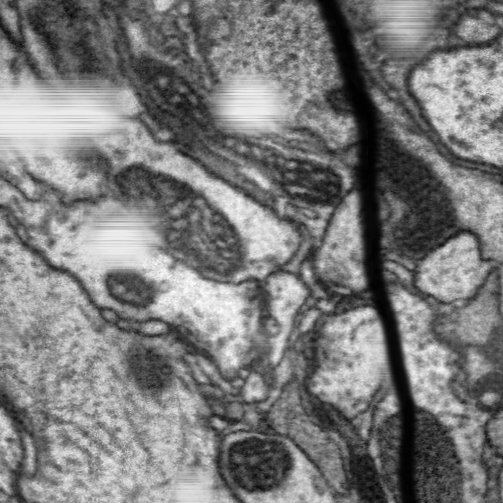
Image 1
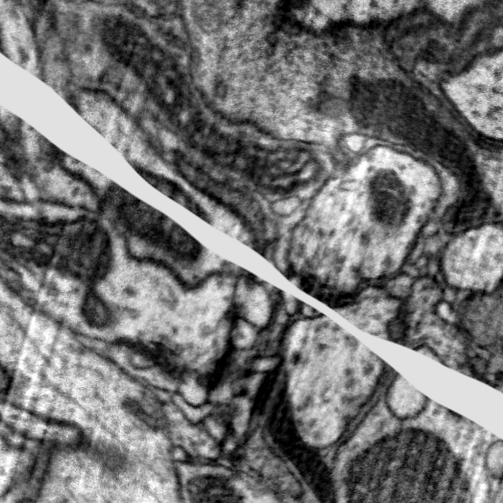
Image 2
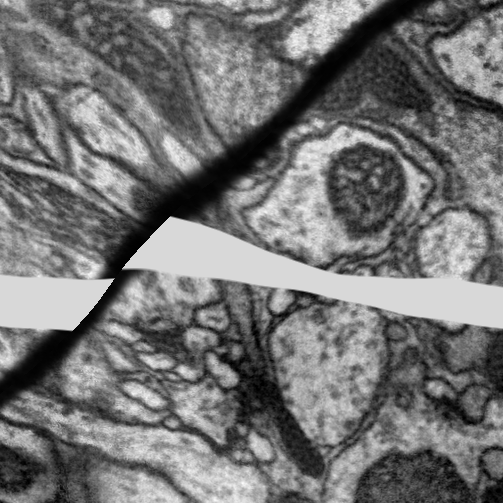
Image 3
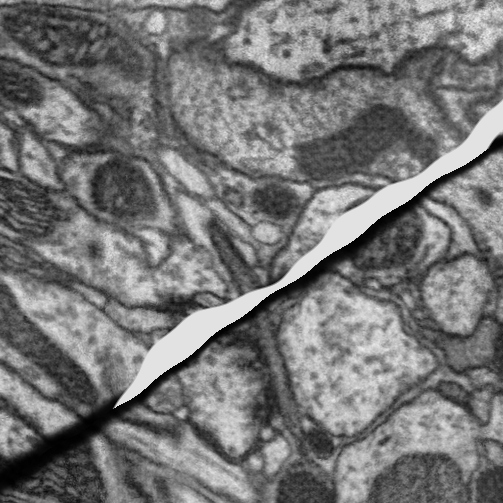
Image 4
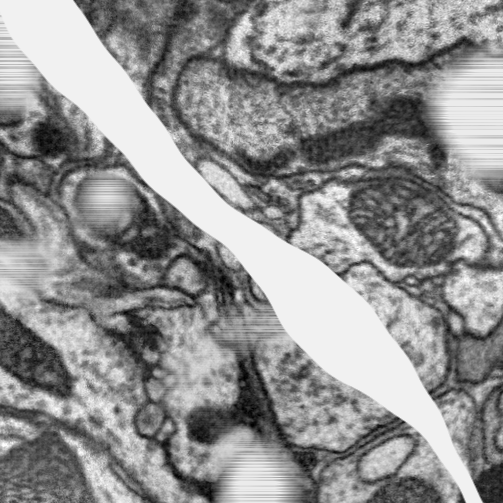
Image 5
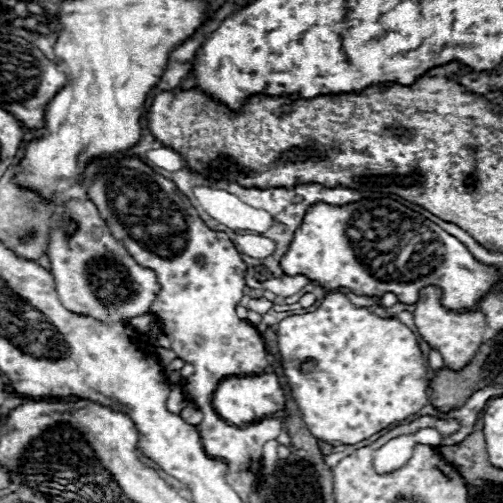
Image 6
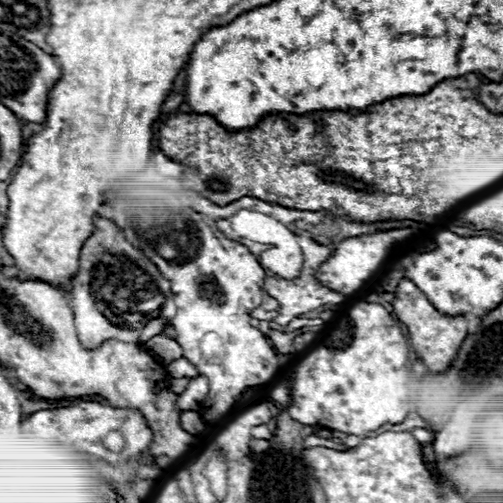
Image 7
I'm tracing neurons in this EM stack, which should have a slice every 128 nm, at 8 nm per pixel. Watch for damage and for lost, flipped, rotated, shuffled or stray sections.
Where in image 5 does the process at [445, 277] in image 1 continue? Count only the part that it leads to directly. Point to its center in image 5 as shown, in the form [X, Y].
[480, 295]

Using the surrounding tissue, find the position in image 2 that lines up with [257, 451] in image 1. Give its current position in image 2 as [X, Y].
[222, 483]

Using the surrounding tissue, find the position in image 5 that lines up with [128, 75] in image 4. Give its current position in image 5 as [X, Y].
[147, 59]

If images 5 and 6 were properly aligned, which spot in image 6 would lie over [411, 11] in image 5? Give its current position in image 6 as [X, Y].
[395, 24]

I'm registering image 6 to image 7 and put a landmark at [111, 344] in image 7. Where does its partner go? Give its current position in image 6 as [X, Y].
[102, 336]

